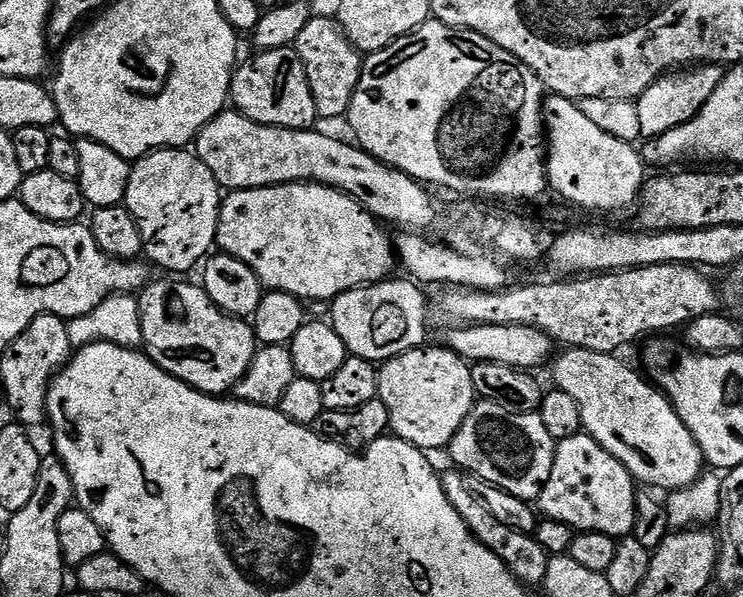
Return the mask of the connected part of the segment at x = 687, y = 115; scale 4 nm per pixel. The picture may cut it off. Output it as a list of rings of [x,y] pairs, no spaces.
[[[706,64],[693,67],[691,70],[673,70],[653,82],[635,101],[638,110],[638,126],[644,138],[655,138],[682,126],[687,120],[694,119],[706,106],[710,94],[718,90],[725,69],[718,64]]]

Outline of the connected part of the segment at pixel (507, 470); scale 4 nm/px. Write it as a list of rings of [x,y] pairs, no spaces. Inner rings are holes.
[[[480,400],[470,410],[458,434],[454,434],[450,445],[451,463],[465,473],[514,494],[514,498],[536,502],[550,478],[556,445],[539,412],[515,412],[498,406],[498,402]]]

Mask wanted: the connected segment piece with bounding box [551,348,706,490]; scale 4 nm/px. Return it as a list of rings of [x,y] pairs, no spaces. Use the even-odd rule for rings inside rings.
[[[568,348],[561,352],[564,353],[560,357],[555,357],[556,365],[555,360],[551,365],[556,375],[555,387],[578,402],[583,431],[614,454],[633,478],[641,485],[667,490],[685,488],[700,479],[700,467],[705,467],[706,461],[698,442],[676,413],[672,401],[655,384],[611,352],[585,348]]]

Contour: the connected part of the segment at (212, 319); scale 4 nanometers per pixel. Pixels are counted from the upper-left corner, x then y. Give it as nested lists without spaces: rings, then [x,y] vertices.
[[[164,278],[168,280],[160,280],[149,283],[147,287],[139,293],[138,299],[140,301],[140,321],[142,322],[142,338],[144,339],[142,348],[143,351],[155,360],[156,365],[162,370],[166,370],[174,378],[178,378],[182,382],[186,382],[191,388],[198,389],[199,392],[205,392],[207,396],[214,396],[217,398],[223,397],[225,394],[231,393],[235,389],[236,384],[242,378],[242,374],[246,374],[246,370],[250,370],[250,362],[254,362],[256,357],[256,350],[258,347],[258,341],[256,338],[256,329],[247,319],[239,316],[230,316],[227,312],[224,312],[210,297],[207,292],[199,283],[196,284],[183,284],[183,279],[180,278]]]

